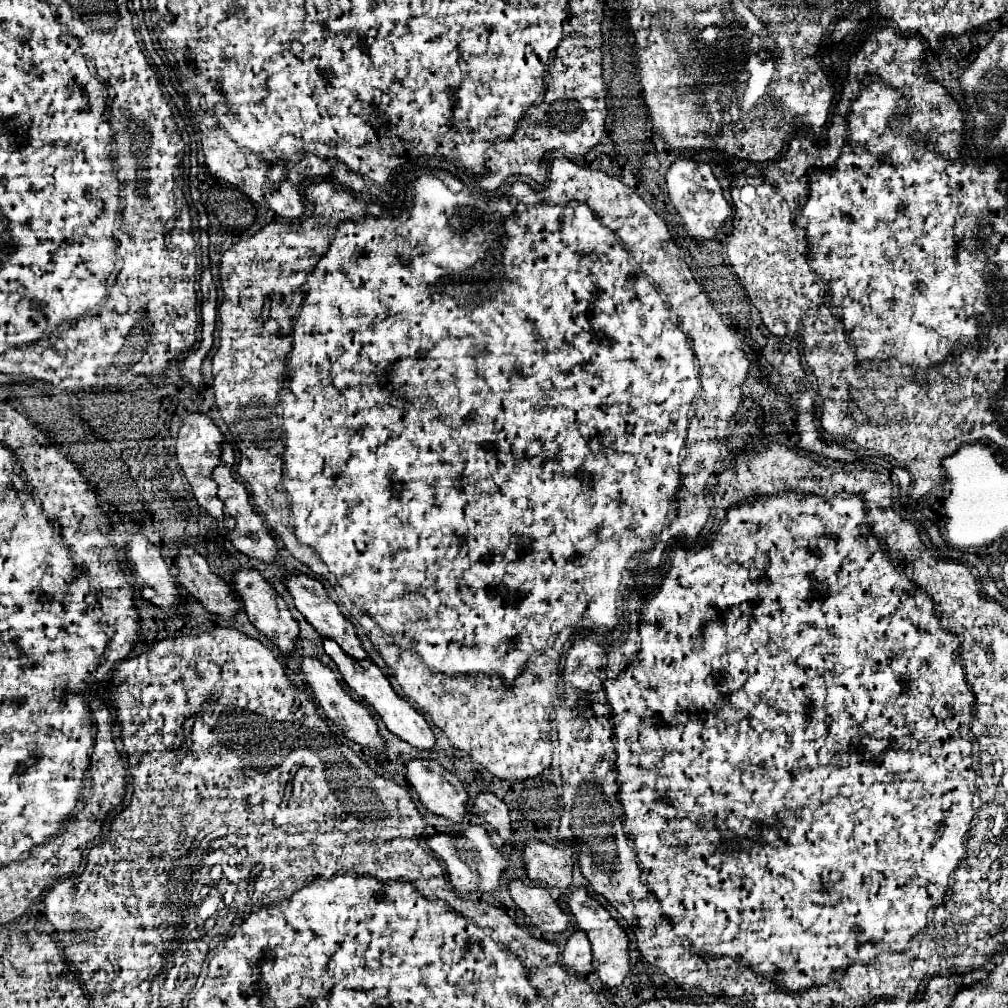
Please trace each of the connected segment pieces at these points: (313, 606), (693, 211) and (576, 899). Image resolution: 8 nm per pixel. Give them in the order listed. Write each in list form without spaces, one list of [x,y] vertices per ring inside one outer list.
[[[285,571],[283,583],[285,583],[285,587],[289,589],[289,593],[291,593],[293,601],[295,601],[297,611],[317,629],[317,633],[321,637],[333,637],[341,645],[341,649],[345,649],[345,653],[351,655],[351,657],[355,657],[355,659],[365,659],[367,657],[367,653],[363,651],[363,647],[361,647],[361,643],[359,643],[359,639],[355,635],[355,629],[353,629],[351,621],[347,621],[341,615],[337,603],[333,603],[333,599],[327,595],[327,591],[321,585],[321,581],[309,577],[309,575],[303,575],[303,573],[287,573]]]
[[[677,159],[667,173],[667,187],[669,187],[669,199],[673,207],[677,209],[679,217],[683,219],[683,227],[687,235],[699,243],[699,241],[713,241],[717,239],[721,227],[725,225],[727,217],[731,215],[731,205],[723,197],[723,189],[719,181],[715,179],[711,167],[707,163],[693,163],[687,159]]]
[[[575,887],[569,895],[567,895],[567,907],[577,923],[577,927],[581,931],[585,931],[585,935],[591,941],[593,947],[593,967],[597,971],[597,975],[601,977],[601,981],[609,987],[617,987],[623,983],[625,975],[629,973],[629,955],[627,955],[627,933],[623,927],[619,927],[619,923],[609,915],[609,911],[597,901],[593,899],[585,887]]]

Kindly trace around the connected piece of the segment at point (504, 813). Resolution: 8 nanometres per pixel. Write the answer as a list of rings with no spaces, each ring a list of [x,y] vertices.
[[[481,791],[471,805],[471,813],[479,815],[489,823],[505,841],[511,841],[511,817],[507,805],[489,791]]]

